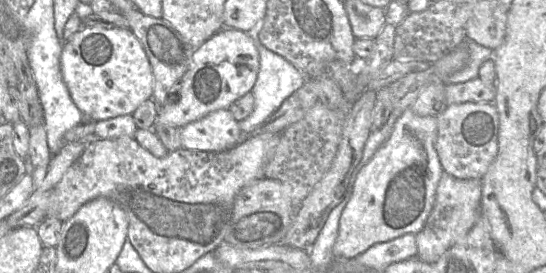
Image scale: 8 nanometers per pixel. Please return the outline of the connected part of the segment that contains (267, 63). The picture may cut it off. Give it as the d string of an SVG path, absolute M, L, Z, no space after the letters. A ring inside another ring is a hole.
M256 32L251 35L259 53L260 65L256 82L252 88L254 95L253 111L248 117L238 122L244 133L252 133L258 125L263 123L280 107L286 98L301 88L307 80L307 77L289 61L267 49L258 39Z

